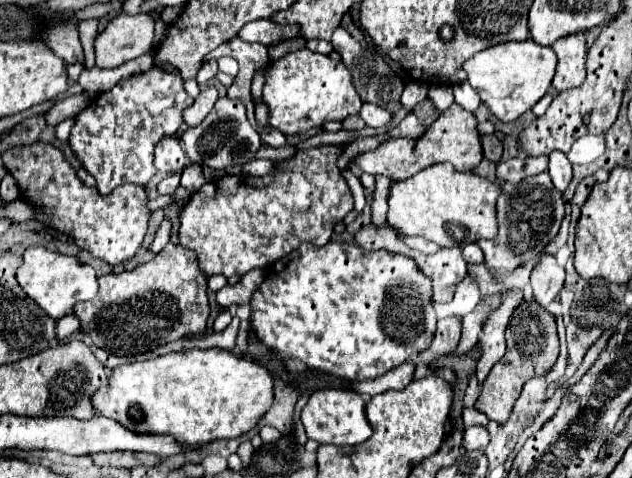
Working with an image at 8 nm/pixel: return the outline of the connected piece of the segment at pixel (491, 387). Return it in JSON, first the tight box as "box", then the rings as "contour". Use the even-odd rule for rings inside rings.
{"box":[475,299,559,423],"contour":[[[523,299],[521,305],[513,311],[511,323],[507,325],[507,331],[505,331],[505,339],[507,339],[507,353],[491,369],[491,373],[483,381],[481,393],[475,401],[475,407],[497,423],[507,421],[507,417],[513,409],[513,403],[519,397],[525,381],[529,381],[535,375],[547,373],[559,357],[559,337],[557,337],[555,317],[533,301]]]}

